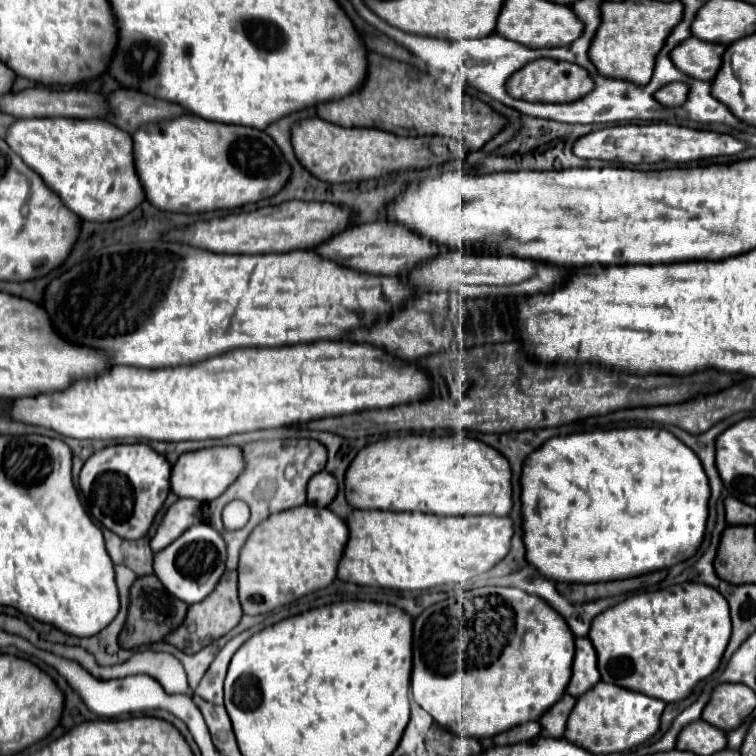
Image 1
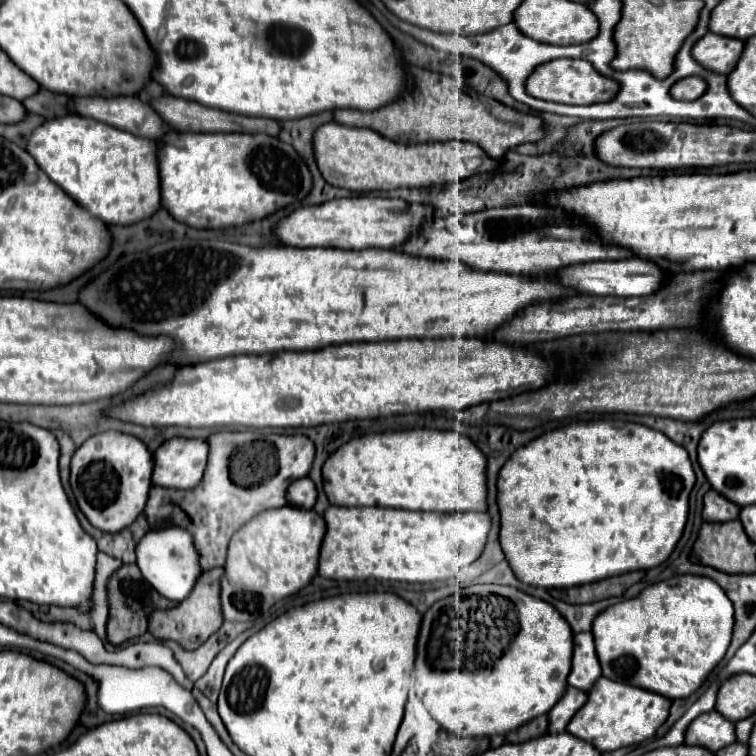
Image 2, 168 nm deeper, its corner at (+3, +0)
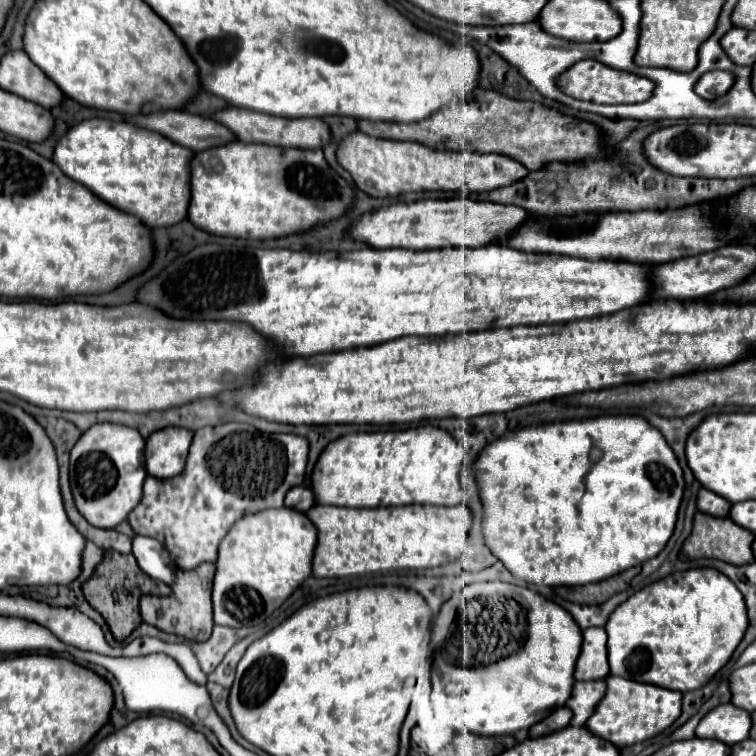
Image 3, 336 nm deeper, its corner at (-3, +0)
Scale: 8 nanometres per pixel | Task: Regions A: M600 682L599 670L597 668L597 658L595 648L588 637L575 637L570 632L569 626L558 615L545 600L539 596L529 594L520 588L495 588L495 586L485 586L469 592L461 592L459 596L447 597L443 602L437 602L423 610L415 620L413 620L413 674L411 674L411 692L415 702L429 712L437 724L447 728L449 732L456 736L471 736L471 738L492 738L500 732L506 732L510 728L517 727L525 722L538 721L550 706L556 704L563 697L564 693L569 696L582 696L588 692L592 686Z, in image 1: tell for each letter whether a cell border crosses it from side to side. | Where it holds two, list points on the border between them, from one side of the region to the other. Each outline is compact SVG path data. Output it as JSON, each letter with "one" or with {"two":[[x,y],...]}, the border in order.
{"A":{"two":[[576,637],[573,642],[571,675],[565,686],[566,692]]}}

